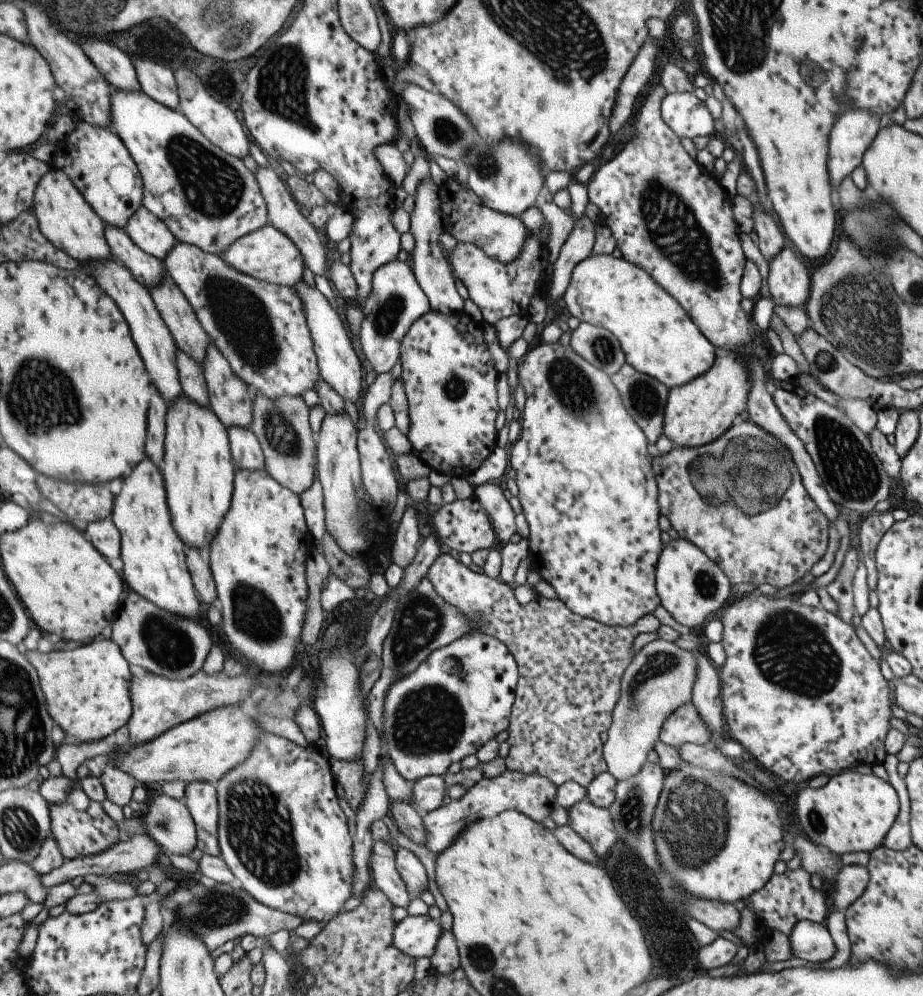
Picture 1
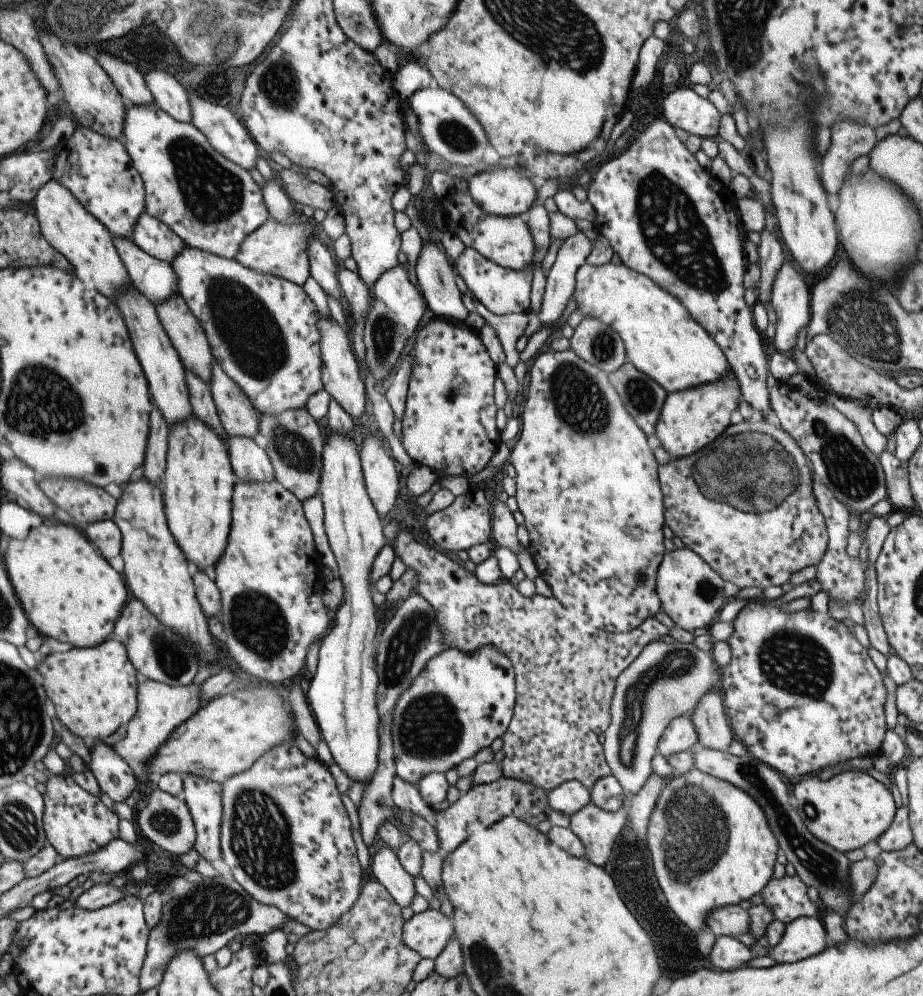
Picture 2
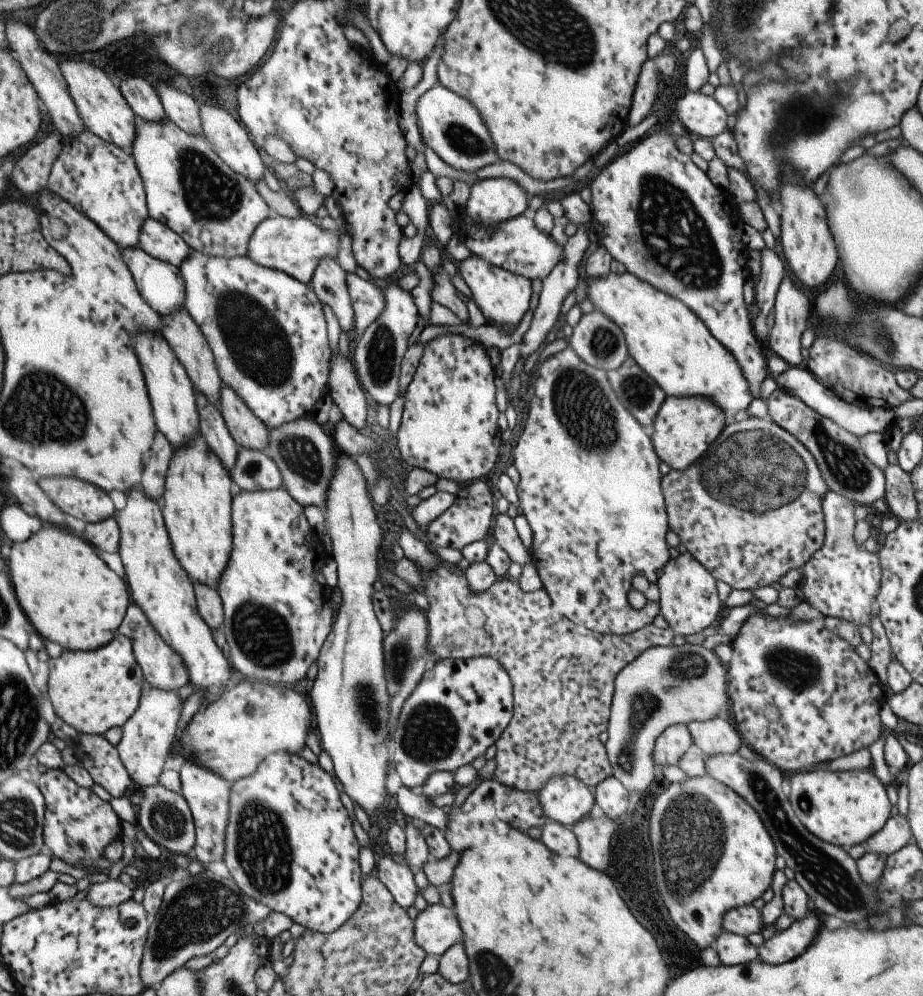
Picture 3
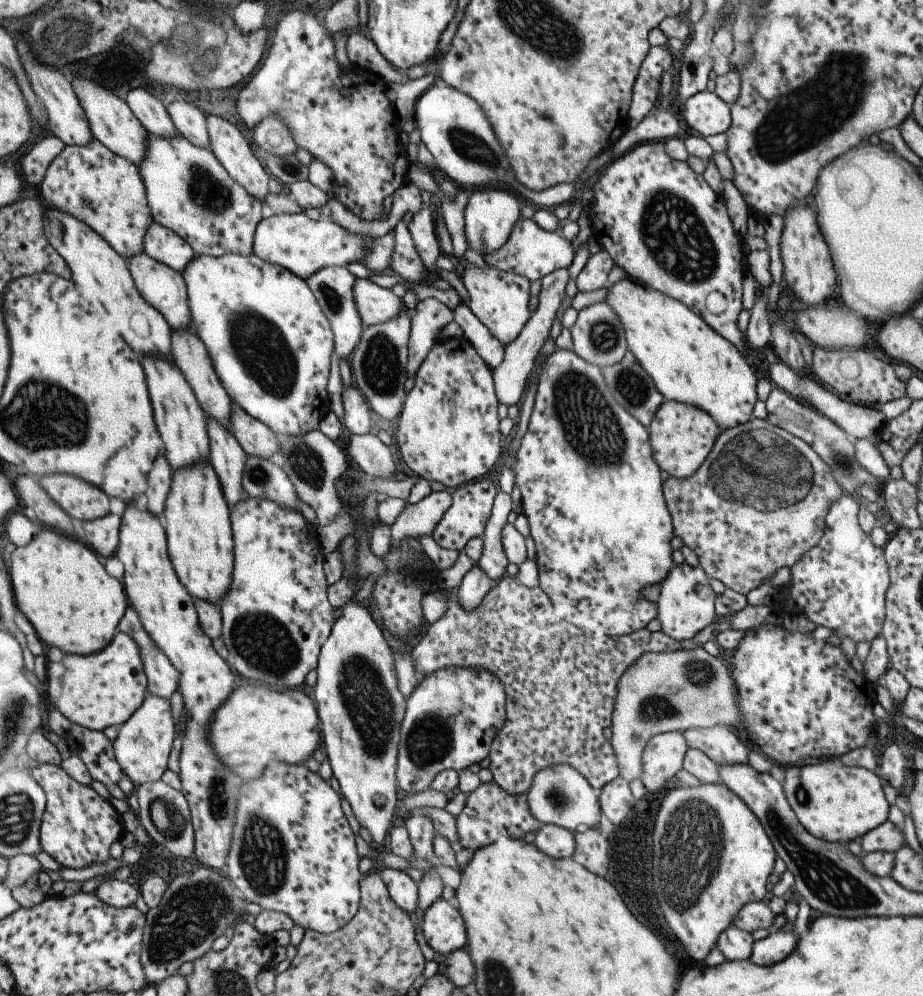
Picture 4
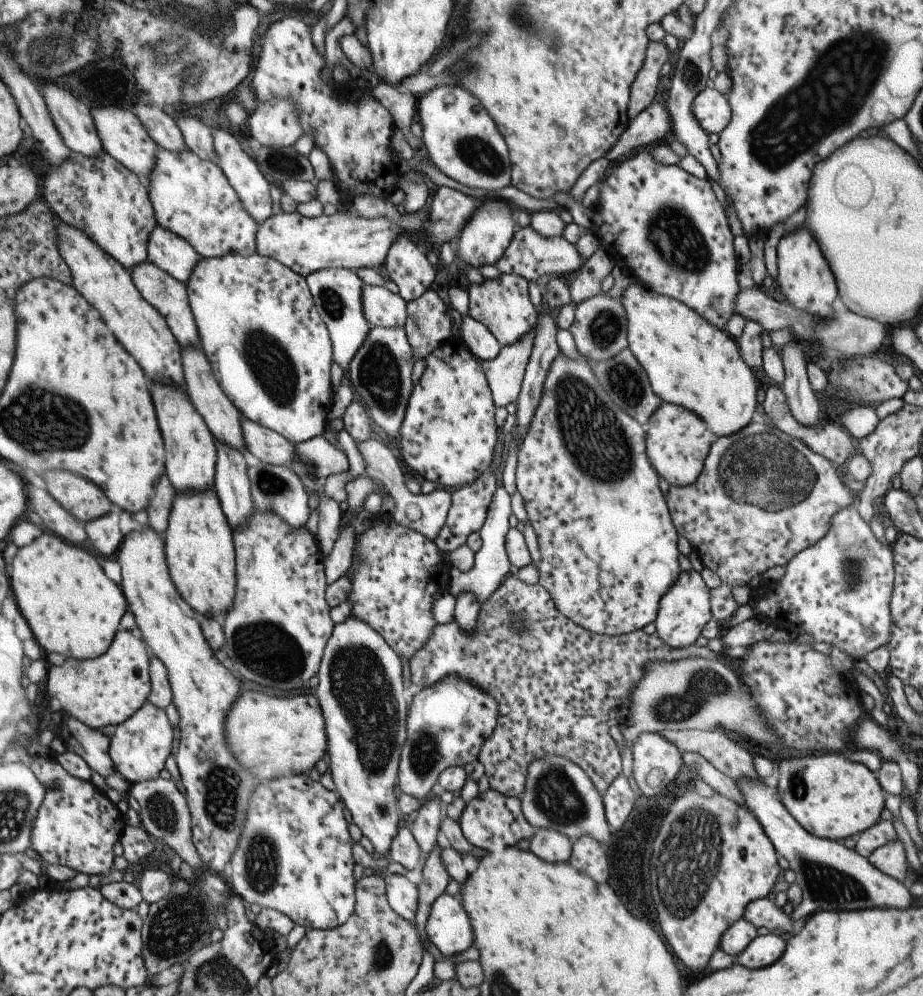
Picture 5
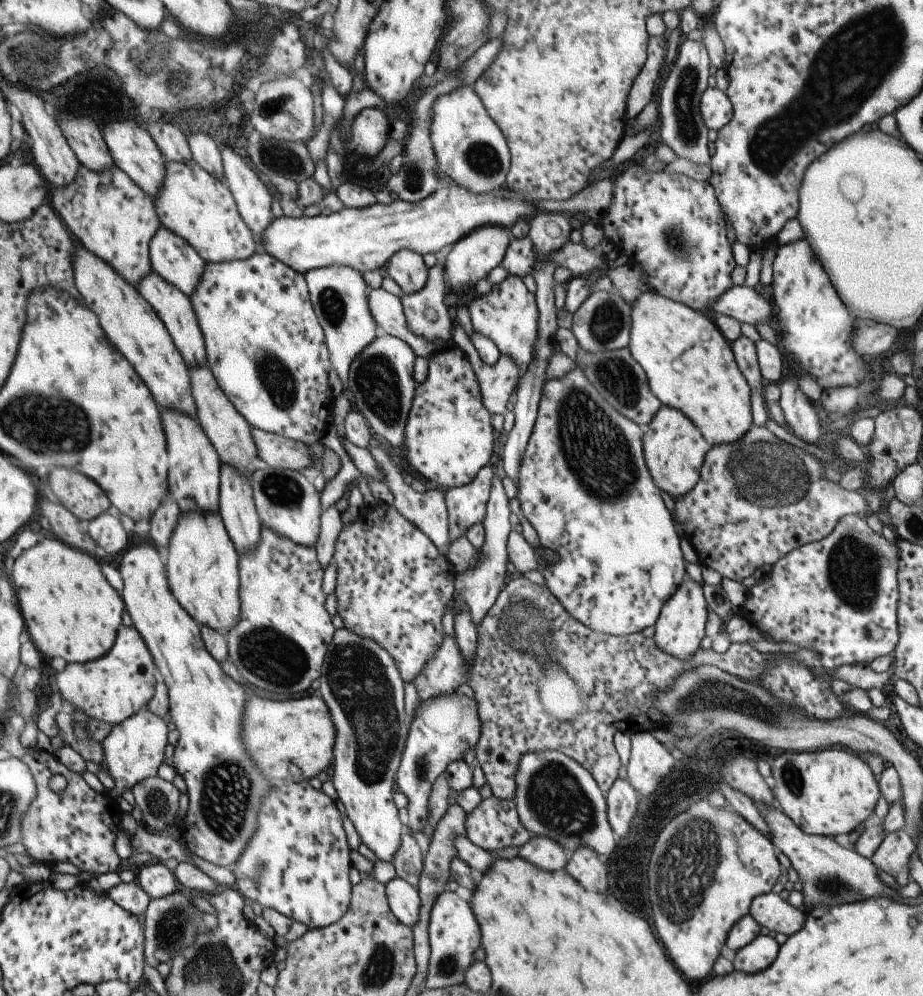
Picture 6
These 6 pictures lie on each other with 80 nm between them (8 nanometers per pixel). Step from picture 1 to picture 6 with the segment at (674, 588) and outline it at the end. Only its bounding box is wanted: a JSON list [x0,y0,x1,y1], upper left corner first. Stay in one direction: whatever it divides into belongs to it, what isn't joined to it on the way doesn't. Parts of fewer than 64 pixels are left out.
[652,577,708,661]

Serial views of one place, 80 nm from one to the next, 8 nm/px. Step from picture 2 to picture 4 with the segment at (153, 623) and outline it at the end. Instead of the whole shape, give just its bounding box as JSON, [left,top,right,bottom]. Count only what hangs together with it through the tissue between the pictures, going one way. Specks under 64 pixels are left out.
[120,606,181,698]

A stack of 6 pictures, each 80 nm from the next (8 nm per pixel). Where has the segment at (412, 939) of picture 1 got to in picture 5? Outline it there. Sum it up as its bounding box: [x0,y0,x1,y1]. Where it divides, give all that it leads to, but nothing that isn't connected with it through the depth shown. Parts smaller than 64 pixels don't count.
[424,892,473,956]

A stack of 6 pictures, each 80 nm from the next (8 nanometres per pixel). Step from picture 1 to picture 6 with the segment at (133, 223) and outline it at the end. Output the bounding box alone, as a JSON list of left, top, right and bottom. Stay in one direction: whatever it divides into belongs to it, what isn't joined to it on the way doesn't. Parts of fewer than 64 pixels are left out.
[150,226,207,298]

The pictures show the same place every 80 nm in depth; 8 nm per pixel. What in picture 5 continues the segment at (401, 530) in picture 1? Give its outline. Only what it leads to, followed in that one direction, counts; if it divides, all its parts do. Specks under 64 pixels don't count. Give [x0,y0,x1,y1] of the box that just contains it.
[408,574,717,798]

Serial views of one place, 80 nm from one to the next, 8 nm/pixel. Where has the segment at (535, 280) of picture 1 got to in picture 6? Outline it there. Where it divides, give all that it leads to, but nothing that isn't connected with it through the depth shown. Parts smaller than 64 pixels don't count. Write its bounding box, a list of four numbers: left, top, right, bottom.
[466,275,538,376]

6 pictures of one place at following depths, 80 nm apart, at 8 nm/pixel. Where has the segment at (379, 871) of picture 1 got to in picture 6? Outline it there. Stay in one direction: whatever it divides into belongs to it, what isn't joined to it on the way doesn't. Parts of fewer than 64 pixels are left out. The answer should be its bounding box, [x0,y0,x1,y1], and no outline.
[384,877,420,929]

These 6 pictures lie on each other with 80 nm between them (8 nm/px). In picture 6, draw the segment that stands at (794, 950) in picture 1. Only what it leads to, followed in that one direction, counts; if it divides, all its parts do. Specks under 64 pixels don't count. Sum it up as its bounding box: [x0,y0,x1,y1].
[732,934,779,972]

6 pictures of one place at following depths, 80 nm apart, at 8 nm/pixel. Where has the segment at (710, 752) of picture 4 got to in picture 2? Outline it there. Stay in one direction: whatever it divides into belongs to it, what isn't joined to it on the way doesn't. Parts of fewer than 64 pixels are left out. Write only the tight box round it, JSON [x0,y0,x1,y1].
[690,688,734,751]

